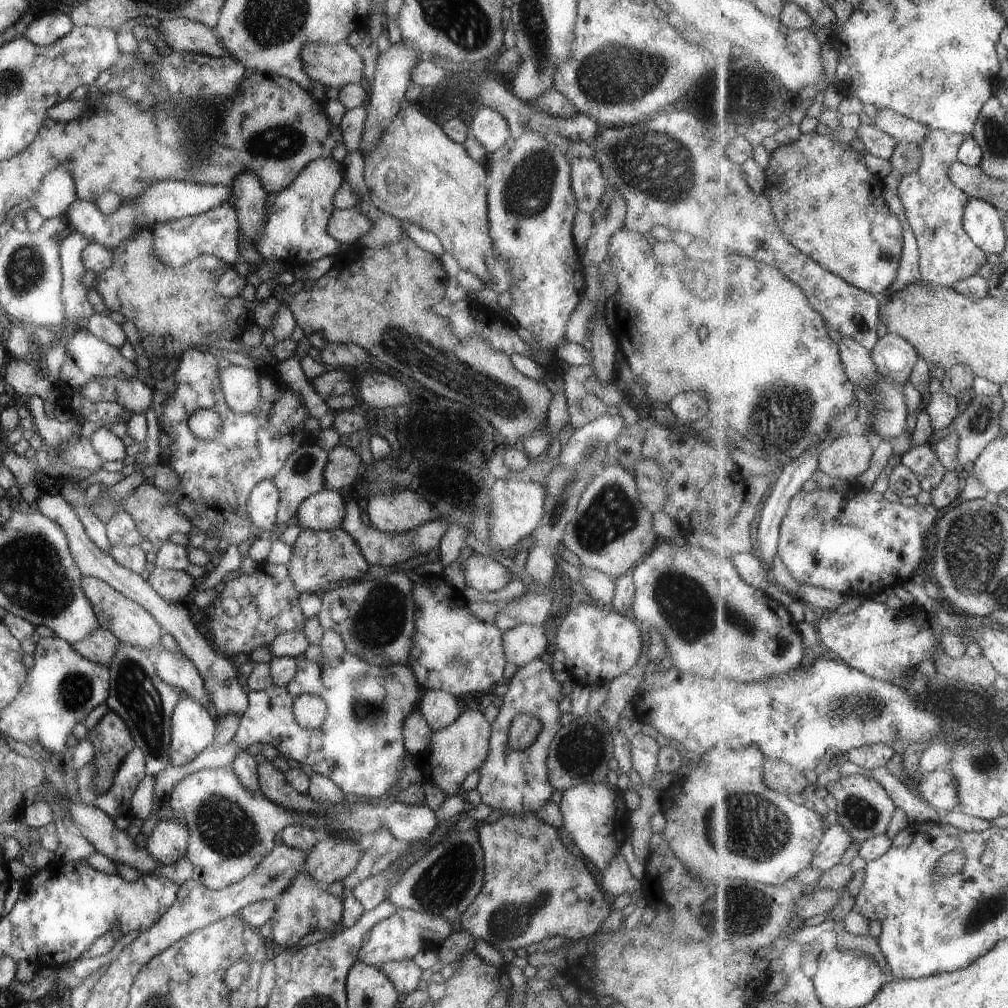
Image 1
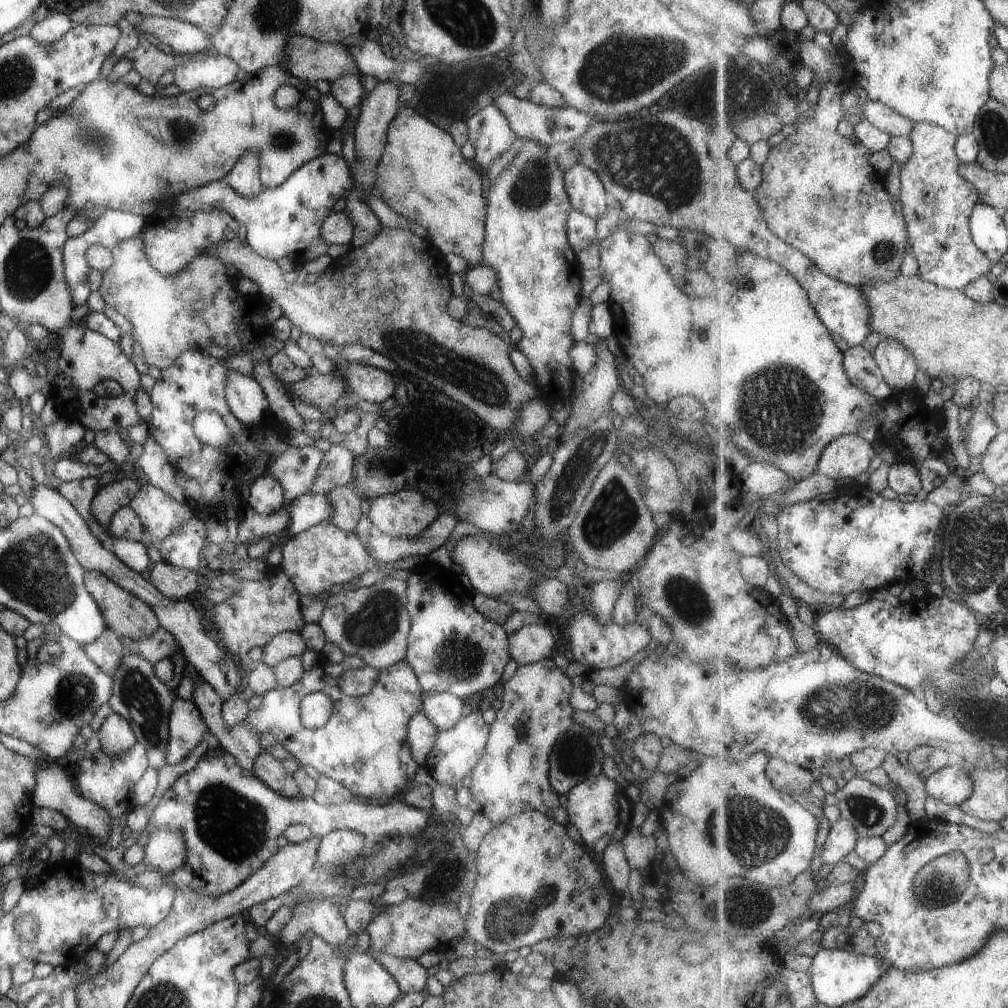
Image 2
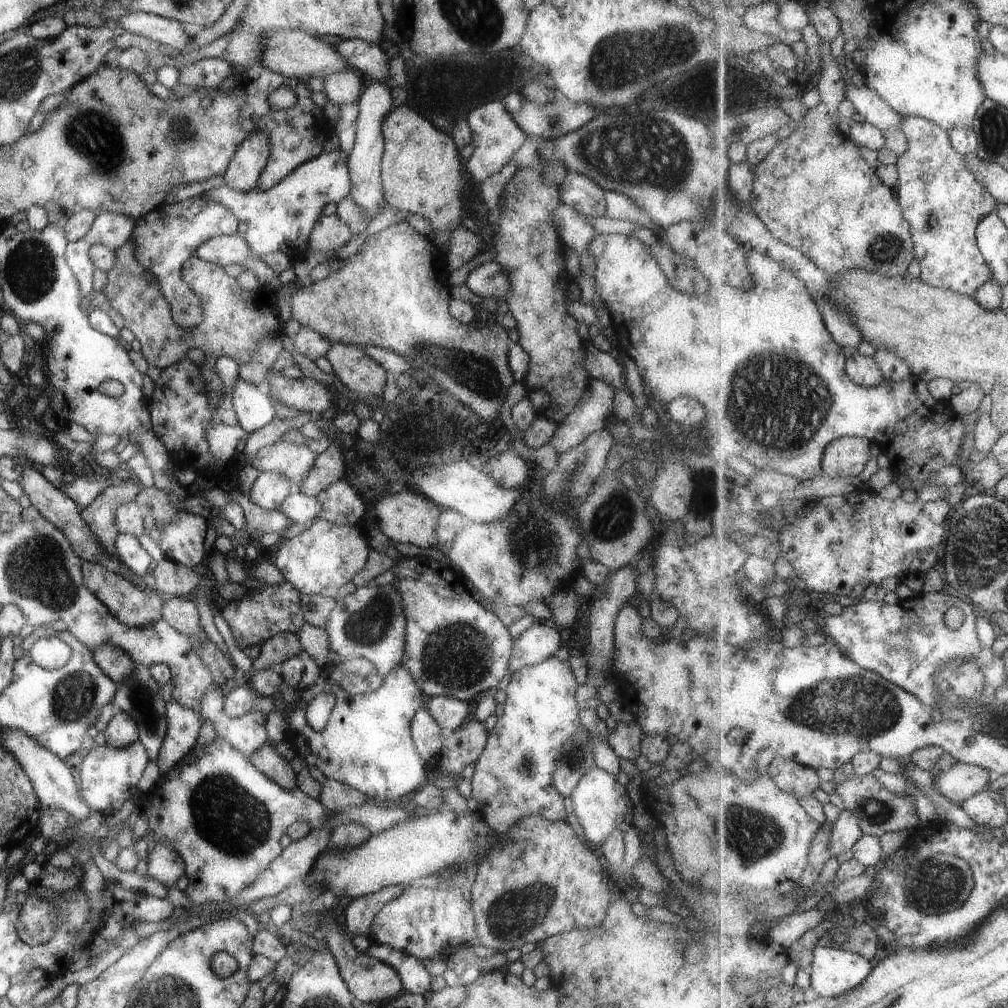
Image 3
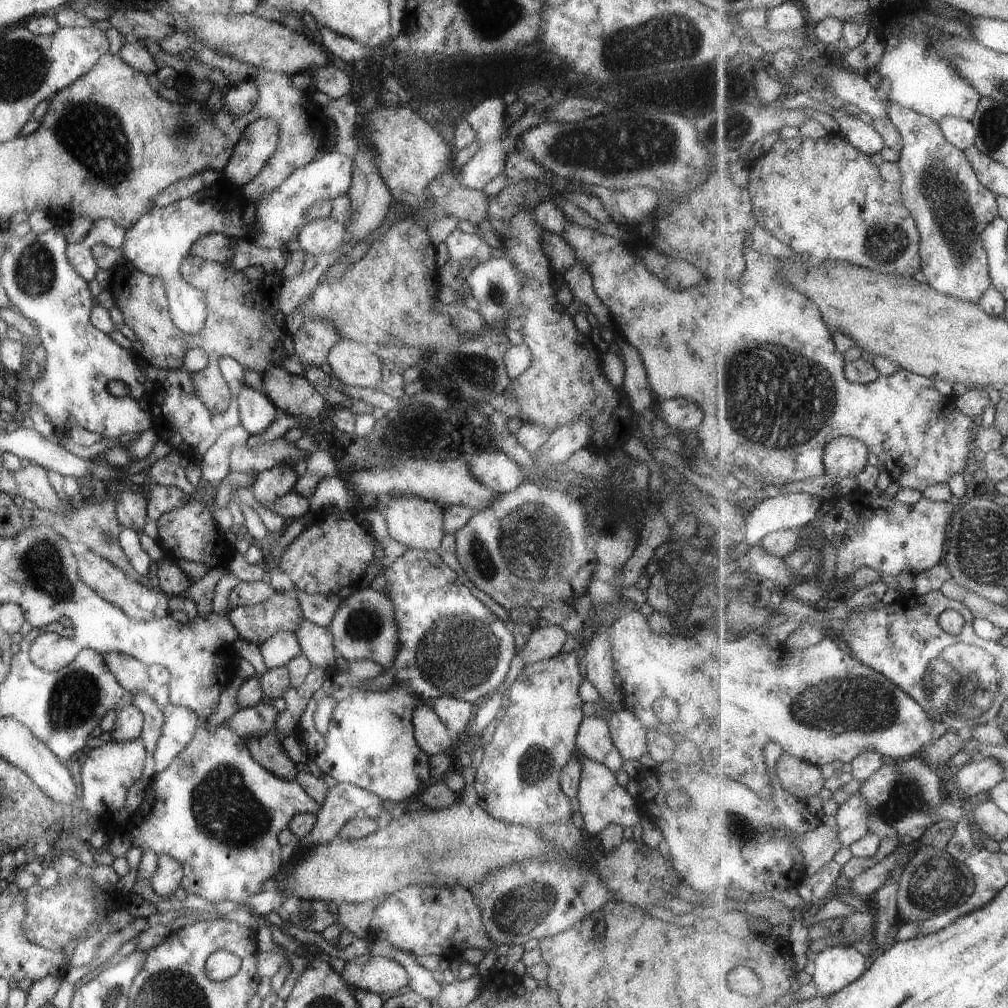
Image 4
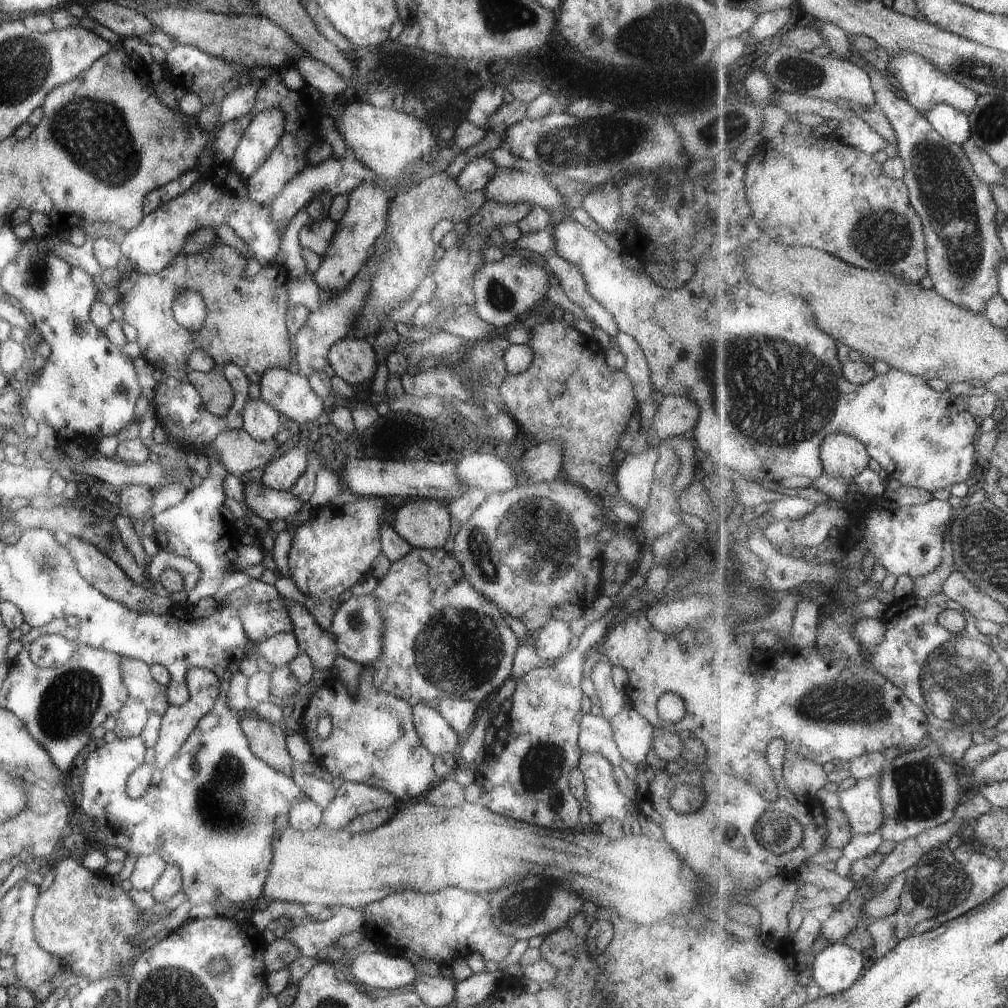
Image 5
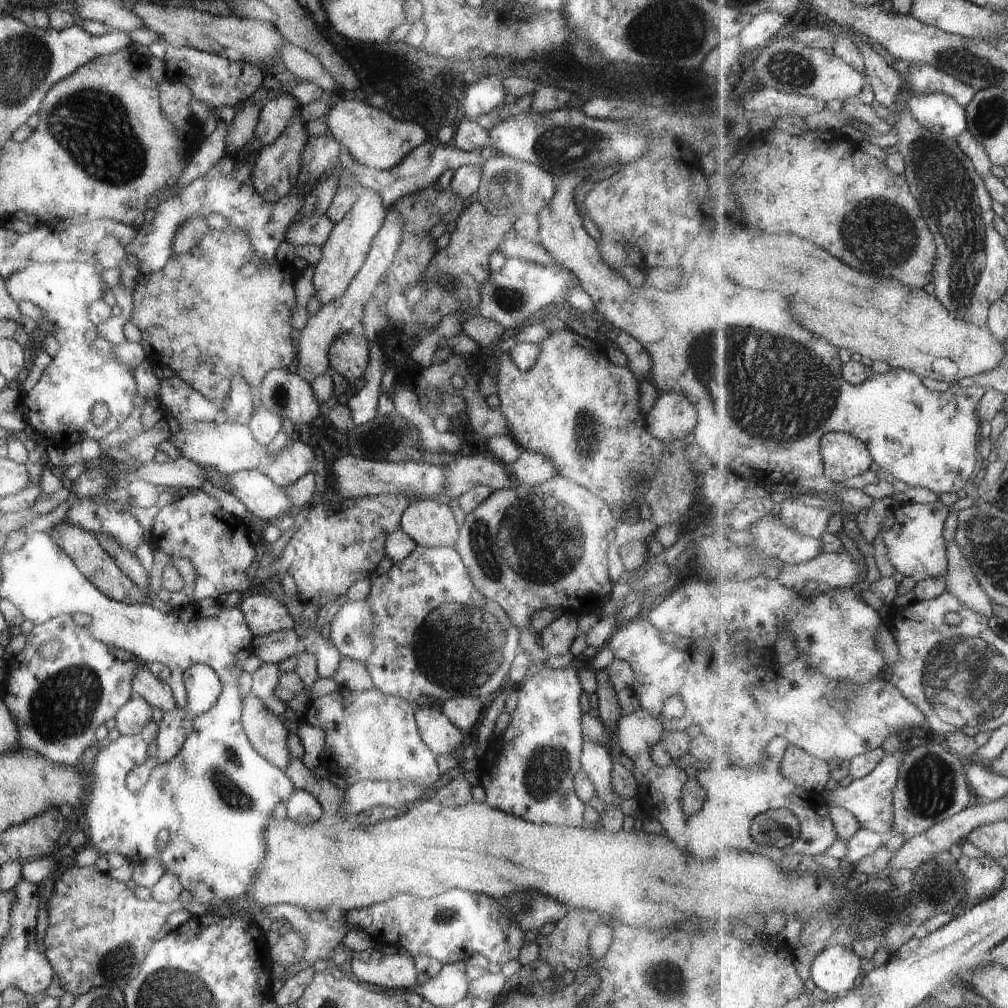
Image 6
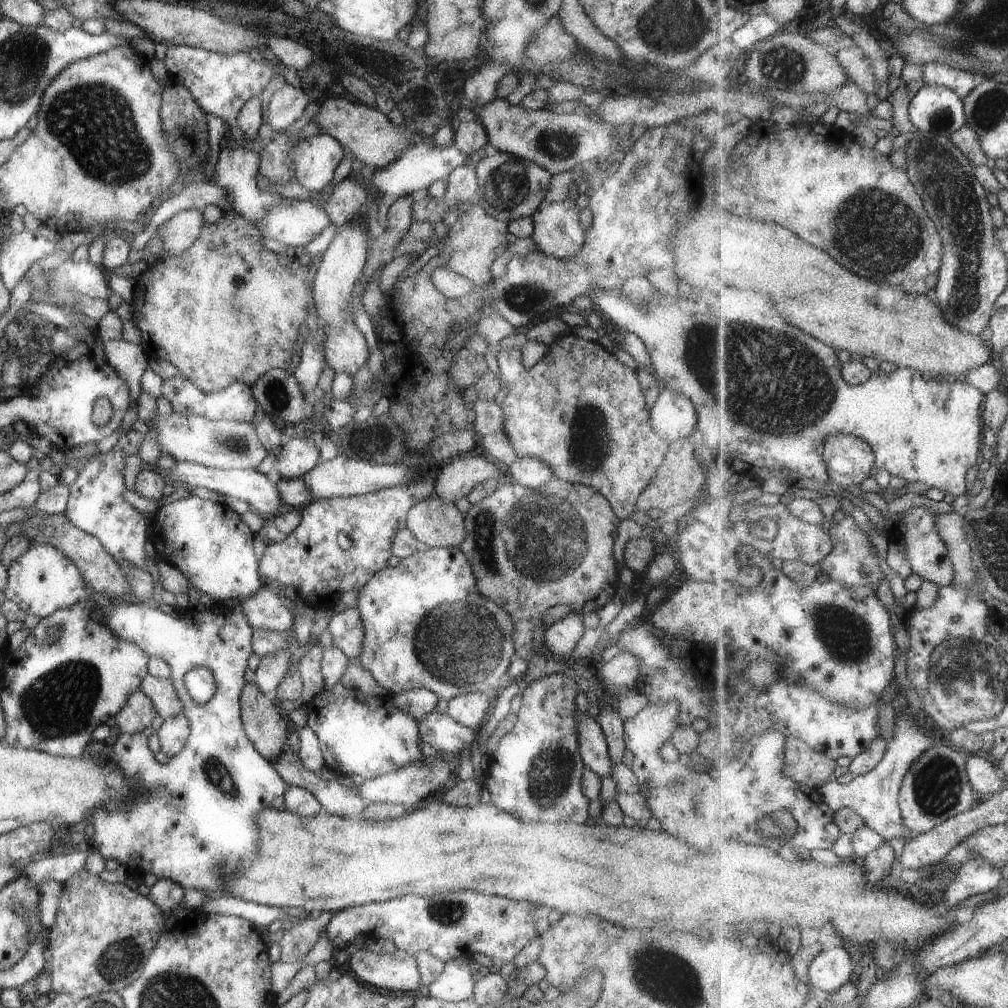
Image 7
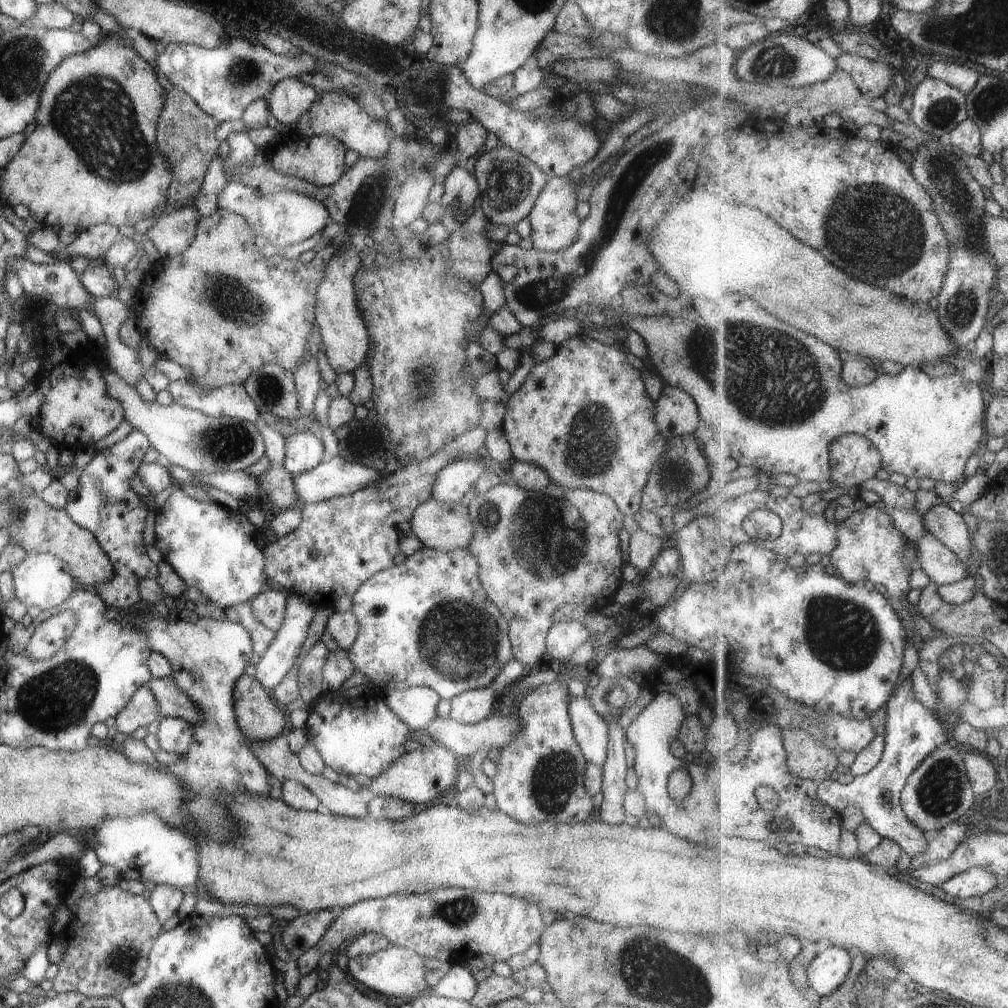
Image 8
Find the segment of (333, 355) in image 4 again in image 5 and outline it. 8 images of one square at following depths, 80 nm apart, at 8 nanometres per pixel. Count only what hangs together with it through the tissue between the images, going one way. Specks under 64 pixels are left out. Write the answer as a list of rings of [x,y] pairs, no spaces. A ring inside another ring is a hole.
[[[348,337],[336,340],[335,344],[331,345],[329,352],[327,352],[327,360],[329,366],[333,368],[335,376],[343,378],[343,380],[348,384],[351,384],[352,387],[362,383],[368,387],[377,366],[374,354],[374,349],[369,339],[363,337],[360,339]]]

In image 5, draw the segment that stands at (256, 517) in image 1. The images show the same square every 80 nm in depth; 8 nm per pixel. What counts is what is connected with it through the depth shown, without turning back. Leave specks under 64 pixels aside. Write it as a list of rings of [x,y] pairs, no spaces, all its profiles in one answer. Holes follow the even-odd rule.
[[[297,448],[285,452],[283,456],[279,456],[277,460],[269,462],[263,468],[263,476],[261,476],[261,484],[267,488],[275,488],[275,490],[289,490],[303,472],[305,472],[305,452],[297,454]]]

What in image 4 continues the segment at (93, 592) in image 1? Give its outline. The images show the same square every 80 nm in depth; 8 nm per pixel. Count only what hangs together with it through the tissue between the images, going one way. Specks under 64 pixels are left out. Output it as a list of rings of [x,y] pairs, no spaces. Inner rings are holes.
[[[87,551],[83,554],[77,554],[75,558],[79,580],[85,586],[89,586],[105,602],[120,608],[131,620],[149,620],[155,617],[161,618],[167,614],[167,600],[169,600],[167,594],[163,594],[155,588],[145,588],[139,582],[129,580],[121,570],[117,570],[117,567],[96,552]]]

